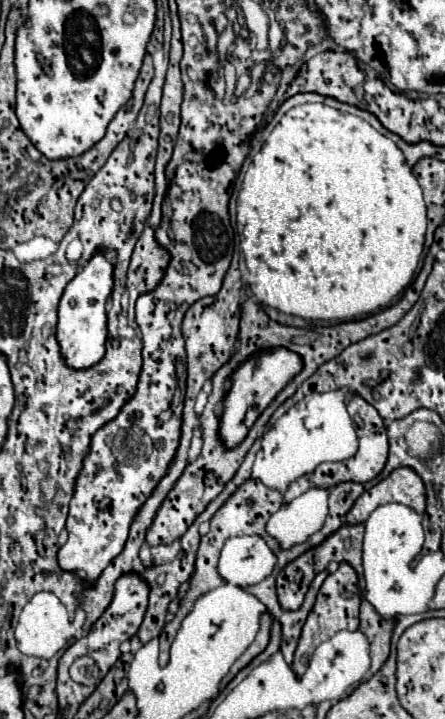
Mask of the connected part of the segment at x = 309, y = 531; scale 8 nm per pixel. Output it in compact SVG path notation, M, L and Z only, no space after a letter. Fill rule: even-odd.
M312 488L308 494L298 496L290 504L284 504L278 512L274 512L266 524L266 532L280 544L280 548L288 550L296 544L306 542L312 534L320 532L324 520L328 516L328 490ZM286 532L296 532L296 540Z

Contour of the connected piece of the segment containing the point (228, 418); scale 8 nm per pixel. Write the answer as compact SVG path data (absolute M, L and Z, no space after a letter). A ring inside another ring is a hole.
M274 348L268 352L260 352L256 356L252 356L246 364L242 364L232 380L230 392L224 400L224 414L222 414L222 422L220 422L220 438L228 448L238 446L248 430L252 428L252 424L256 422L256 418L264 412L264 408L276 398L276 394L302 370L302 362L300 356L286 350L286 348Z

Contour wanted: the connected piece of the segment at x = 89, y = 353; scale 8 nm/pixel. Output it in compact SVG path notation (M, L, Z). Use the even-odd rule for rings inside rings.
M98 252L82 268L82 272L78 272L74 280L68 282L60 300L56 338L68 368L86 370L102 360L106 342L106 300L110 292L112 292L112 264L104 258L104 252Z

